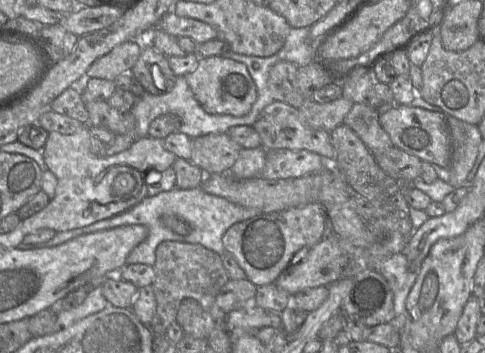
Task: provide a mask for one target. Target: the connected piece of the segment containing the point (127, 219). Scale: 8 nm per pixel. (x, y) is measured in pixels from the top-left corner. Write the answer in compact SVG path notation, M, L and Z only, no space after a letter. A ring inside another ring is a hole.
M175 187L172 190L164 191L151 197L146 197L131 209L111 218L103 219L77 229L72 229L65 232L57 232L55 236L47 242L32 244L25 244L22 242L17 246L17 248L20 250L31 250L36 248L54 247L73 238L89 233L126 225L144 225L148 228L148 235L130 252L126 259L126 264L141 263L153 267L156 260L156 248L161 242L164 241L179 241L191 244L201 244L204 247L218 253L219 255L222 255L225 252L222 242L225 232L232 225L260 214L263 213L257 208L247 208L232 203L223 197L206 193L200 187L192 189L181 189ZM164 213L174 213L185 219L190 225L190 233L188 235L178 235L166 228L160 220L161 215Z

